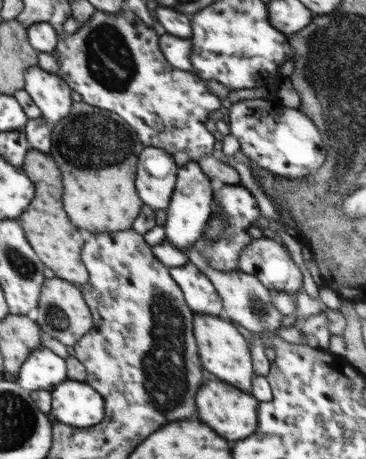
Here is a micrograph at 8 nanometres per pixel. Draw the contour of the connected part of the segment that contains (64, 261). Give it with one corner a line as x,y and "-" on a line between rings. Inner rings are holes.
30,149
27,158
25,158
22,164
22,169
36,184
36,198
33,198
31,206
29,206
28,210
25,210
24,214
21,214
19,218
20,224
24,226
24,230
27,233
28,240
35,249
36,256
40,257
43,264
47,265
48,268
55,273
56,278
69,281
72,284
87,284
90,279
90,274
83,262
83,256
81,256
85,241
81,238
81,234
79,234
80,229
75,228
75,226
69,222
67,214
63,212
61,196
64,196
65,192
63,190
64,184
61,184
64,180
60,166
49,153
41,152
37,149

